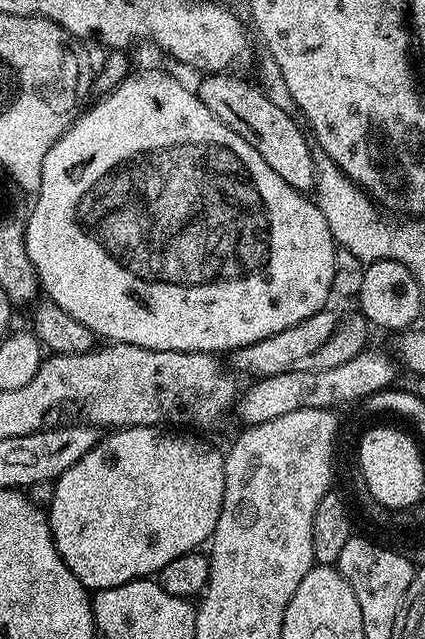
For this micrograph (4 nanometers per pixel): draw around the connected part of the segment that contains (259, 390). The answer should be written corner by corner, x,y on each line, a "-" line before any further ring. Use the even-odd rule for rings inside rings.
365,348
358,356
338,364
338,368
326,368
322,372
282,372
279,376
255,379
248,391
241,393
234,403
234,414
244,421
245,427
266,424
266,420
278,420
286,412
298,412
302,408
332,410
347,402
359,403
380,390
387,390
396,378
397,363
391,353

